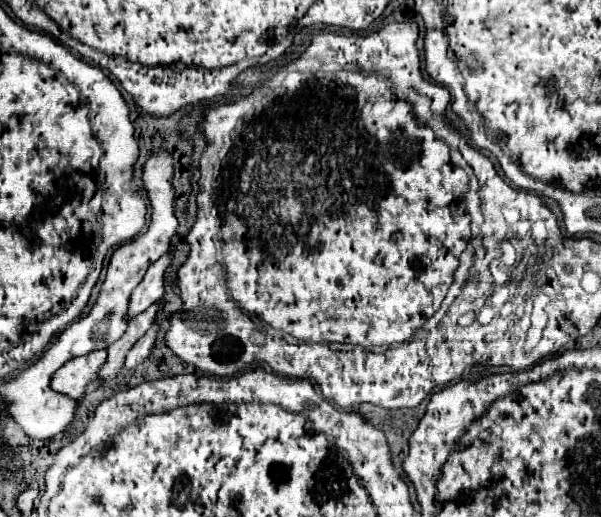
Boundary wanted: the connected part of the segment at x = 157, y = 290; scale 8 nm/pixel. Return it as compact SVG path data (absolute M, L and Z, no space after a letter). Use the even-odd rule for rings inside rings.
M166 254L164 258L160 258L158 262L154 262L144 280L136 286L136 290L130 296L130 304L128 304L128 320L132 320L136 314L144 312L146 308L150 308L154 302L162 300L164 296L164 270L170 264L170 256Z

